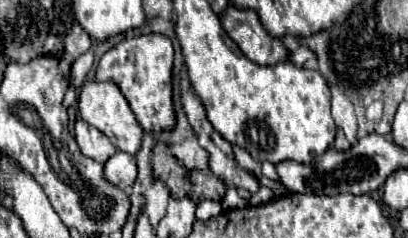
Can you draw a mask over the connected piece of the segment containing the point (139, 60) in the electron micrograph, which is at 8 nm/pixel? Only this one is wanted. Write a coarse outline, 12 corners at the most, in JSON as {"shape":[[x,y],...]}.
{"shape":[[123,39],[97,65],[145,131],[171,131],[173,43]]}

